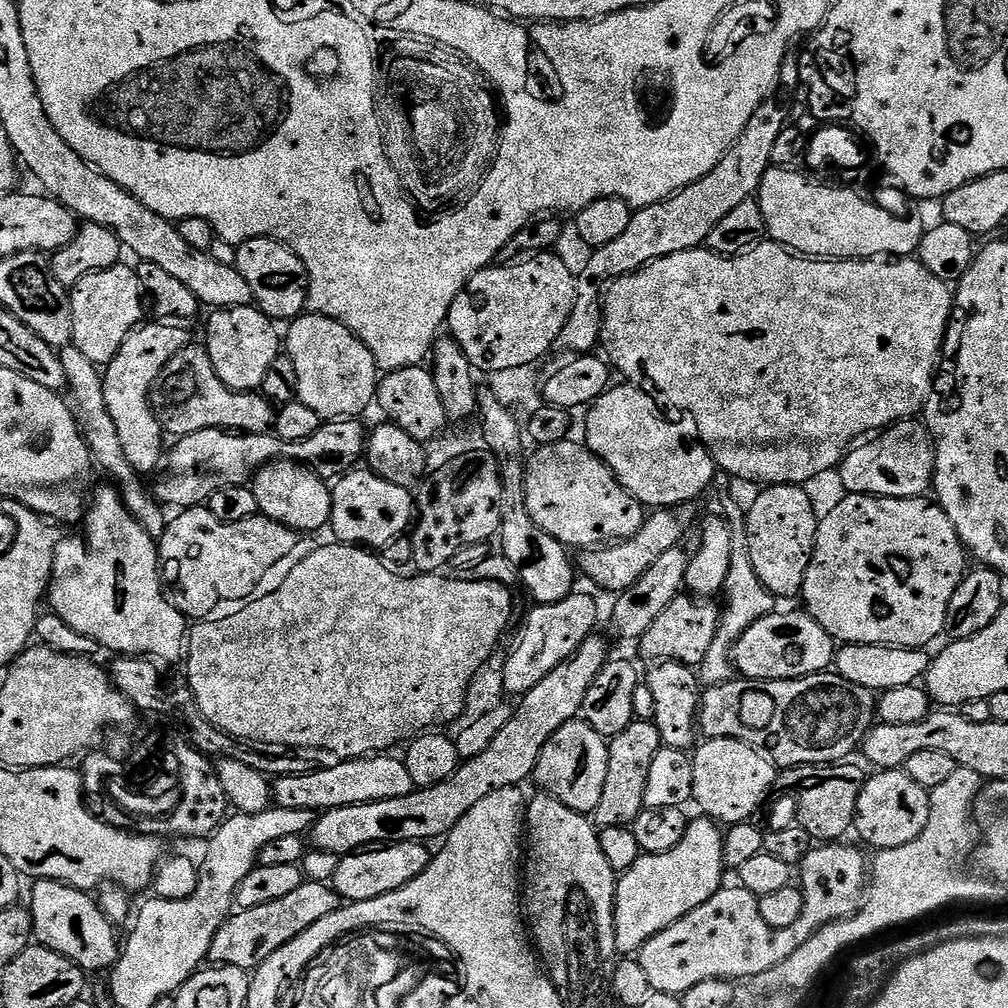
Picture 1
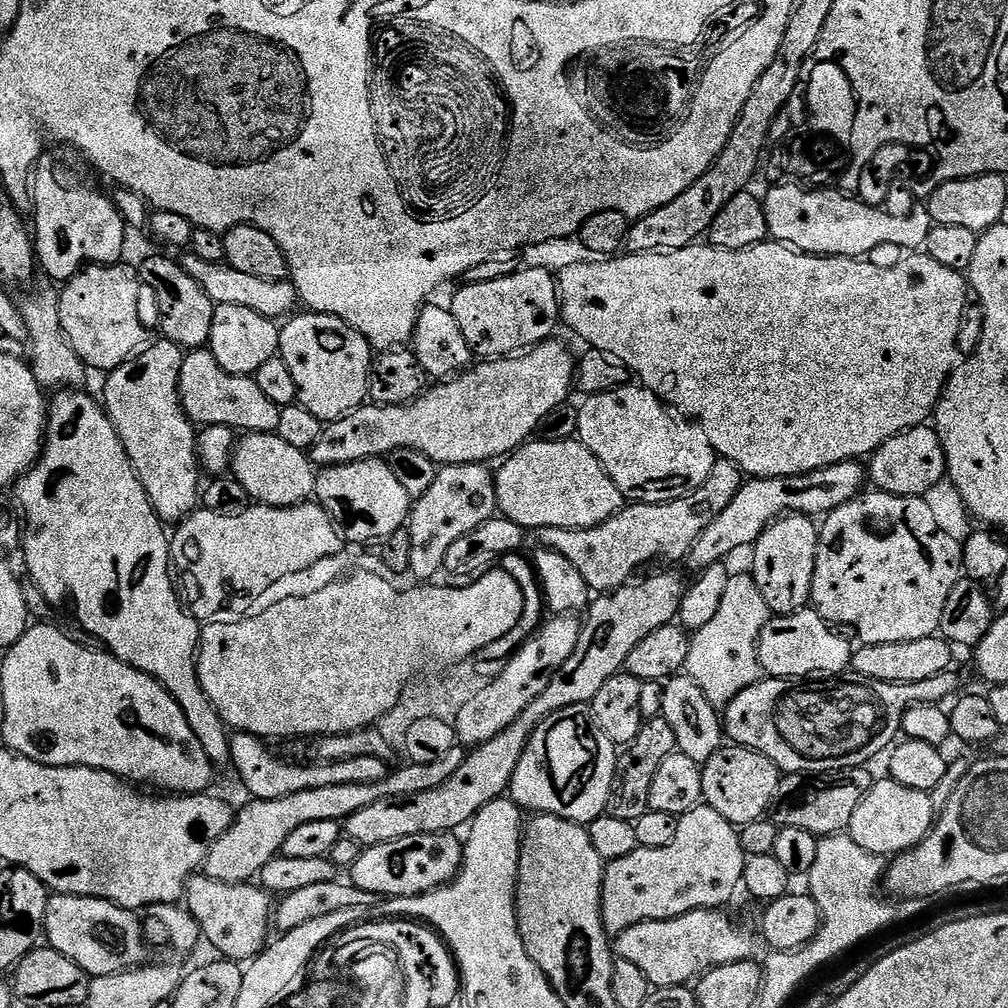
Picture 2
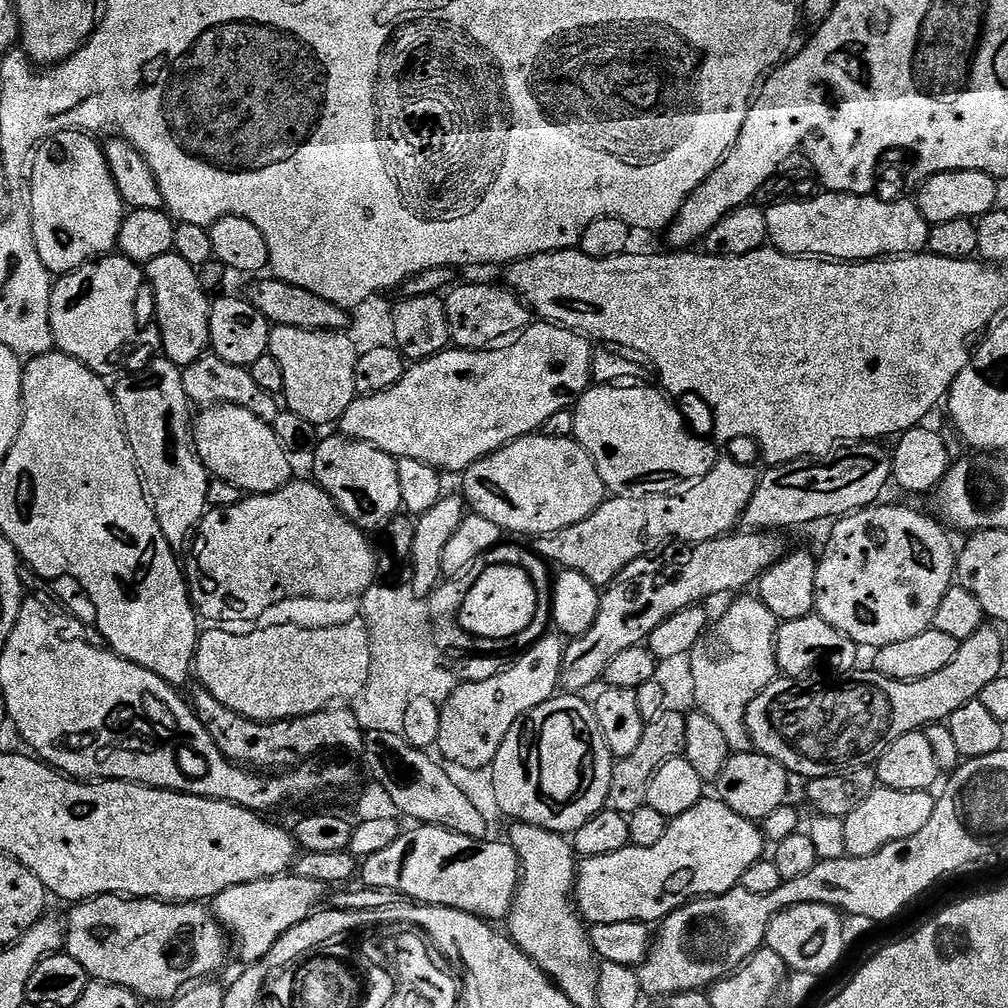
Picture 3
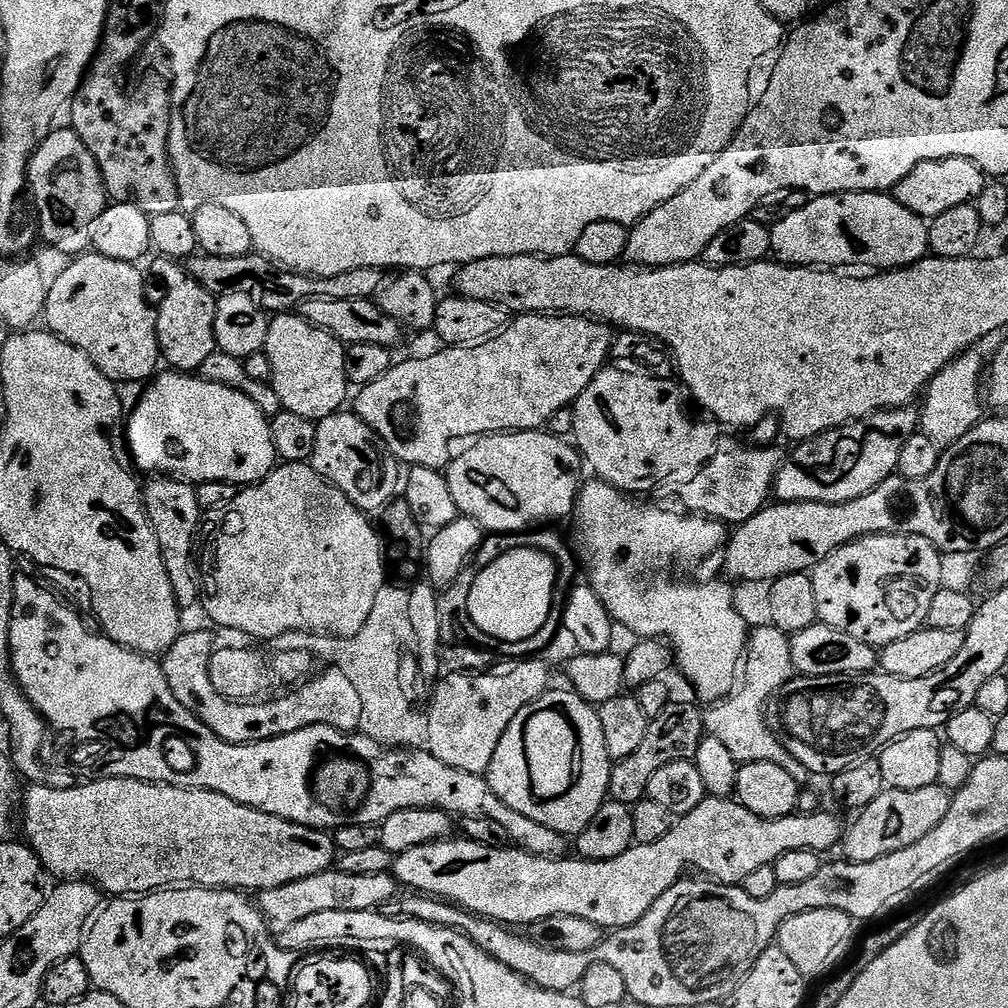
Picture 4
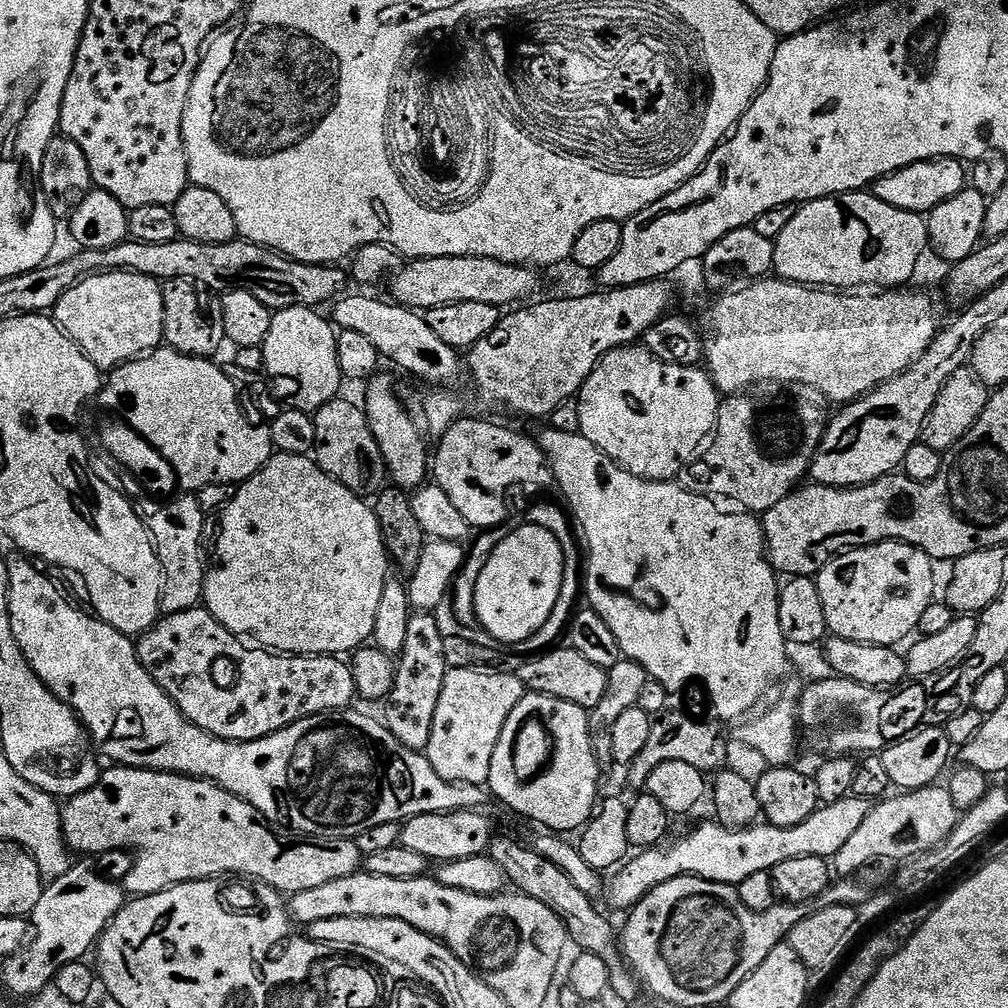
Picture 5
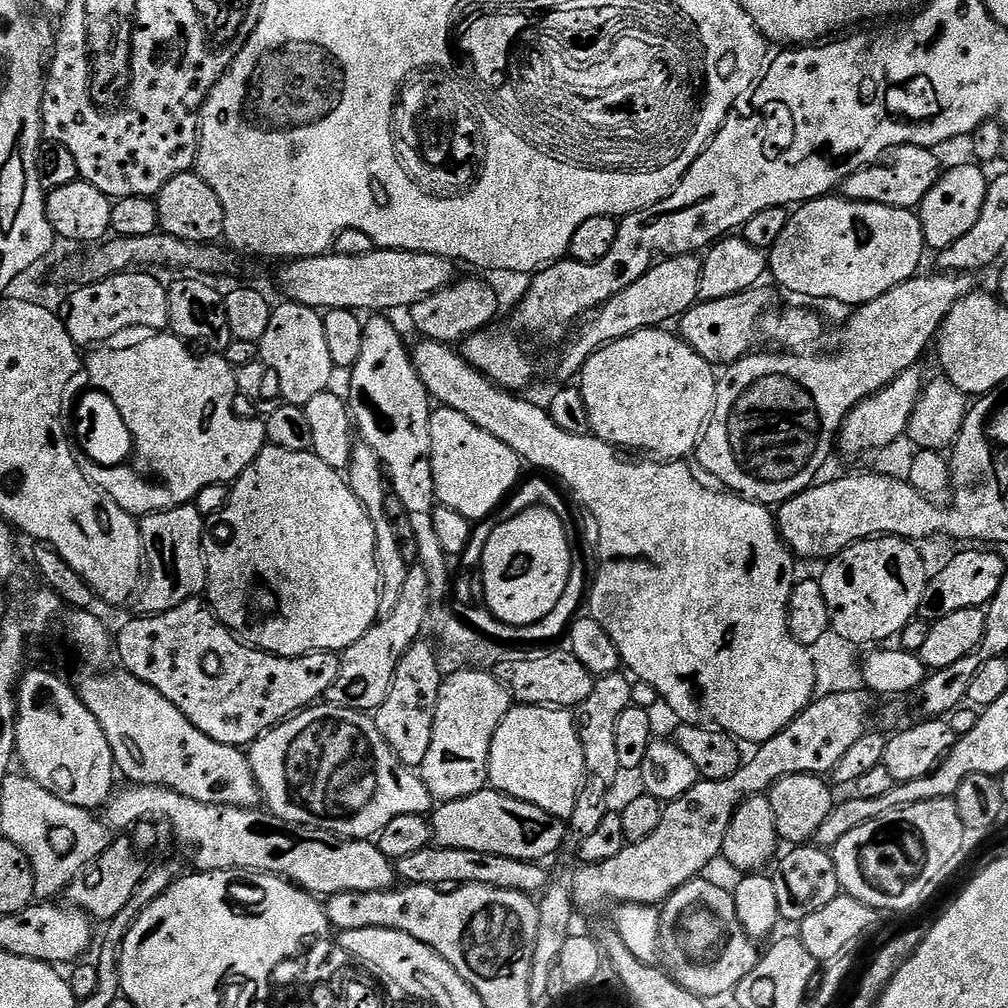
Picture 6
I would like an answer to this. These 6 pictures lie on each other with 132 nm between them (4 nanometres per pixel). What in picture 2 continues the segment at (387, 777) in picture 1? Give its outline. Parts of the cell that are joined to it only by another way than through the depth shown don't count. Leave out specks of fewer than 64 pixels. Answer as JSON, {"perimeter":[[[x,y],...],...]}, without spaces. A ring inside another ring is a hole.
{"perimeter":[[[236,732],[230,739],[231,767],[236,768],[247,794],[254,800],[277,800],[286,794],[298,794],[298,790],[314,790],[318,786],[346,786],[347,784],[373,784],[387,778],[390,768],[376,757],[355,757],[353,760],[291,764],[275,756],[265,741],[249,732]]]}

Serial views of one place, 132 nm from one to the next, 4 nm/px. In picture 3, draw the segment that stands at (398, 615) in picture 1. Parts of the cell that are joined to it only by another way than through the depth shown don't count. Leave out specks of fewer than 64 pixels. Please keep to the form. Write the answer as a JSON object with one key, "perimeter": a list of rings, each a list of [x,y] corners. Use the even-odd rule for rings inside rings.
{"perimeter":[[[494,565],[486,569],[467,595],[465,605],[462,606],[464,624],[471,633],[481,633],[493,636],[499,642],[508,642],[529,631],[541,599],[541,593],[532,584],[526,570],[518,565]],[[363,619],[352,620],[349,624],[332,624],[329,628],[303,628],[300,624],[272,624],[269,628],[256,628],[252,633],[236,632],[240,630],[229,630],[224,626],[212,626],[208,633],[201,635],[196,642],[196,663],[194,665],[194,676],[199,687],[205,688],[218,702],[225,704],[230,710],[242,714],[251,720],[293,720],[306,714],[314,714],[322,709],[335,705],[337,702],[352,702],[359,697],[360,693],[368,687],[368,675],[372,669],[372,637],[370,629]]]}

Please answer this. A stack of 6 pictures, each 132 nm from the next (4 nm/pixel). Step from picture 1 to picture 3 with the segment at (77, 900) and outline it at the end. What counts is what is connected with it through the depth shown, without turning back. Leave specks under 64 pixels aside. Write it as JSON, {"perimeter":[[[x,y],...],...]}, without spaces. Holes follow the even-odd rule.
{"perimeter":[[[95,896],[92,900],[86,900],[75,905],[76,908],[66,919],[66,952],[73,956],[89,974],[93,981],[106,984],[117,984],[120,988],[128,988],[141,1001],[165,1000],[171,1002],[185,991],[193,982],[203,981],[205,978],[212,978],[216,971],[224,964],[228,952],[230,956],[230,944],[226,939],[226,933],[220,926],[220,921],[216,919],[213,909],[200,902],[169,902],[166,900],[146,900],[143,898],[129,898],[126,896]]]}

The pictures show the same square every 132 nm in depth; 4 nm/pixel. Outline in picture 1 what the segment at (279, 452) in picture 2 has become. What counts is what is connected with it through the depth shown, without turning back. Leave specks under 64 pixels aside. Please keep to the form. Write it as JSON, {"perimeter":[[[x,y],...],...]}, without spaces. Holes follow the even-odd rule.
{"perimeter":[[[273,460],[271,464],[256,471],[250,487],[254,498],[258,498],[259,515],[269,516],[270,519],[286,525],[297,534],[316,532],[319,528],[329,527],[332,519],[332,490],[329,481],[323,480],[317,472],[310,470],[305,464],[298,464],[295,460]]]}

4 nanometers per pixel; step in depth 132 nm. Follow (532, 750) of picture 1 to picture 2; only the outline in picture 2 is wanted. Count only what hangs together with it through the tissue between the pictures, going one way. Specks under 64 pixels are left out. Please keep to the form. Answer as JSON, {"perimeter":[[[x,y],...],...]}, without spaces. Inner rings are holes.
{"perimeter":[[[648,576],[641,584],[636,583],[623,584],[615,592],[597,595],[591,601],[586,612],[588,621],[586,619],[583,621],[578,646],[574,646],[574,654],[570,654],[570,658],[566,658],[566,662],[557,670],[554,678],[550,678],[550,686],[546,686],[546,690],[542,690],[542,694],[534,698],[534,702],[530,702],[530,706],[526,706],[526,710],[522,710],[520,717],[510,726],[506,726],[502,734],[490,738],[490,742],[473,747],[469,751],[472,753],[461,764],[459,761],[453,767],[451,778],[442,782],[442,786],[434,790],[426,790],[422,794],[387,796],[374,802],[374,806],[366,806],[366,810],[358,810],[358,814],[354,814],[346,822],[346,836],[356,840],[361,846],[371,846],[385,844],[398,838],[410,838],[414,834],[434,834],[435,832],[452,834],[457,831],[455,828],[463,829],[491,800],[501,799],[512,787],[518,758],[522,756],[522,750],[536,727],[550,714],[563,708],[569,708],[575,704],[591,705],[594,694],[602,690],[602,685],[608,679],[614,678],[614,674],[622,671],[630,650],[634,650],[634,646],[638,646],[638,642],[642,642],[646,634],[654,634],[654,630],[673,623],[679,617],[680,599],[686,591],[685,581],[680,581],[676,576]]]}

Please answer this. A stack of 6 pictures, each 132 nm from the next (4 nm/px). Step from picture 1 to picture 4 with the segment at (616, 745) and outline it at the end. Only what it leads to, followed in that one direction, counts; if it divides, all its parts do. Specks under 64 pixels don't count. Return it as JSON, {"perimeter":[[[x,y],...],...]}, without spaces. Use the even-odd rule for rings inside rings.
{"perimeter":[[[673,702],[666,710],[662,710],[662,714],[658,714],[658,718],[649,720],[642,746],[638,746],[638,750],[634,750],[630,758],[622,758],[613,763],[608,787],[609,797],[619,804],[636,804],[647,797],[650,778],[654,778],[654,773],[662,770],[662,766],[679,760],[695,761],[698,748],[706,735],[703,716],[699,707],[696,709],[692,704]]]}

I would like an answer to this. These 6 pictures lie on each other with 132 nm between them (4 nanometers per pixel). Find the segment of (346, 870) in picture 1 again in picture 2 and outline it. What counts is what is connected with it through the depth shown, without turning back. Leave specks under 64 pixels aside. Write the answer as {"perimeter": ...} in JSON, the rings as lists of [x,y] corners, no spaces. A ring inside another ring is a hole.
{"perimeter":[[[446,832],[414,834],[410,838],[398,838],[385,844],[365,847],[350,867],[350,882],[358,890],[366,890],[382,898],[420,896],[423,892],[443,888],[456,877],[464,858],[461,841],[456,841],[456,838]]]}

